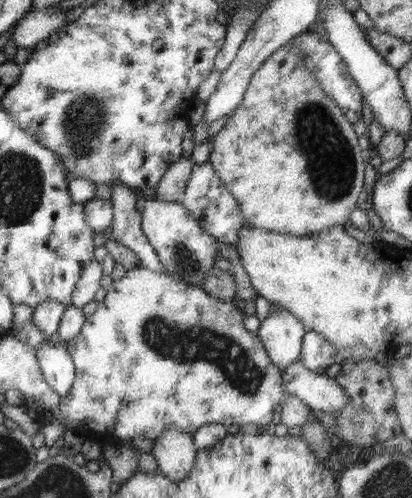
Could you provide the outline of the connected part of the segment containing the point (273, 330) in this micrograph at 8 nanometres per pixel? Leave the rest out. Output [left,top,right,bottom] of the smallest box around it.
[256,308,307,371]

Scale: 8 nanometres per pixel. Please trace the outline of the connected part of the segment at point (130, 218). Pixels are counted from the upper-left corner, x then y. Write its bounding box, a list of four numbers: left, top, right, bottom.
[111,183,166,273]

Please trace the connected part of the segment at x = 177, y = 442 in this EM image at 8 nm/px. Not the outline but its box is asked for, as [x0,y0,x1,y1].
[150,428,199,480]

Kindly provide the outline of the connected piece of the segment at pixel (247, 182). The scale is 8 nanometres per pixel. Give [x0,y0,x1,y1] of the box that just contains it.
[208,39,364,236]

